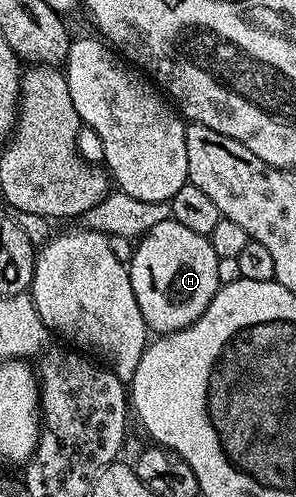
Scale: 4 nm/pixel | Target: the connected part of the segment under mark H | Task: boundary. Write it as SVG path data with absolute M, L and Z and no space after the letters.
M171 217L140 236L127 269L149 332L181 331L202 317L222 286L218 281L219 260L207 235L194 233Z

